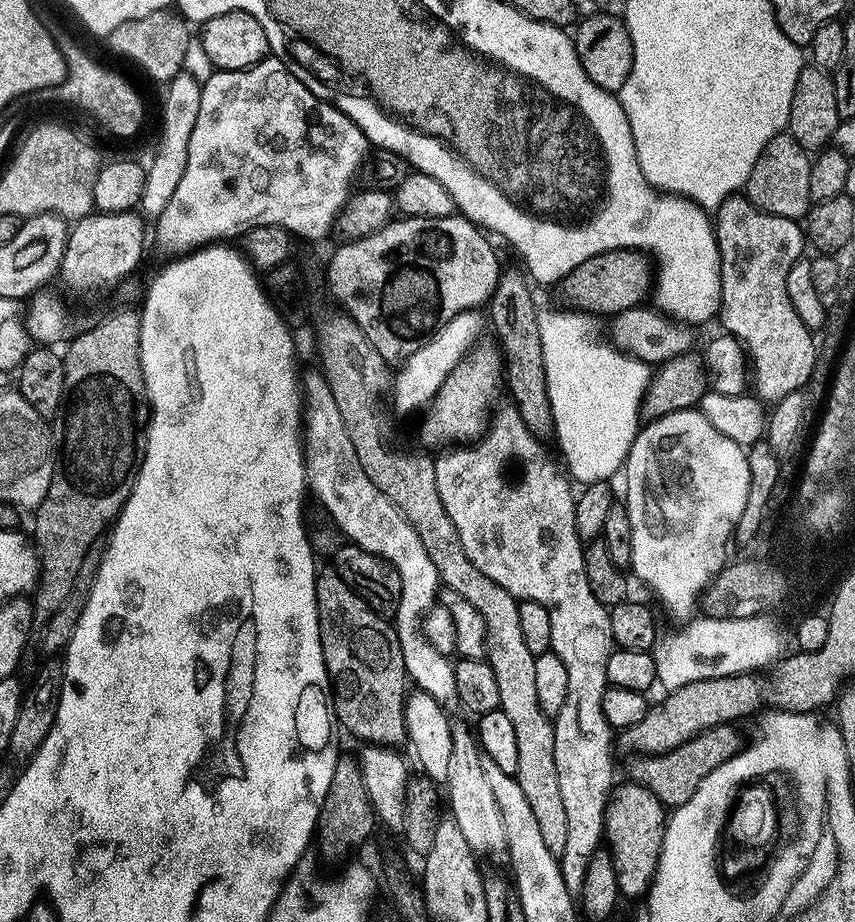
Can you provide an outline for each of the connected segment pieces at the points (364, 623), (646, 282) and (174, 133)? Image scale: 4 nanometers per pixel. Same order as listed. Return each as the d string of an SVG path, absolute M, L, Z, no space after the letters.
M331 566L321 567L316 573L316 605L322 642L322 658L326 662L328 682L332 694L332 710L341 729L353 732L358 739L372 746L400 746L408 739L404 721L404 701L410 679L403 664L402 646L391 623L360 597Z
M619 248L586 258L582 266L574 266L570 274L555 285L556 296L563 307L577 312L590 312L602 318L611 318L617 312L639 308L649 299L654 288L654 264L643 252L634 248Z
M185 70L167 83L168 90L162 112L162 136L158 142L158 152L145 171L142 198L138 205L139 211L149 219L155 220L162 214L182 180L183 171L186 170L190 133L194 130L195 119L198 118L201 87L201 83Z

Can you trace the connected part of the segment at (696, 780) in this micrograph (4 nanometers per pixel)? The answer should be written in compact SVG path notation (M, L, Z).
M730 724L715 726L663 754L639 755L630 760L634 761L630 764L629 779L650 789L665 807L678 807L692 798L704 776L741 750L742 743L734 728Z

